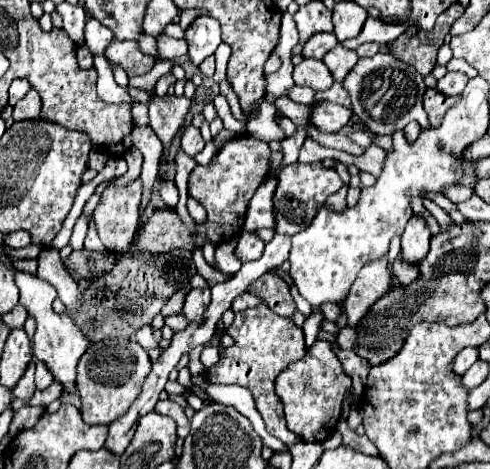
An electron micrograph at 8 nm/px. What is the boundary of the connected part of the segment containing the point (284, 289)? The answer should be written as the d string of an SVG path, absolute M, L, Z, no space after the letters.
M270 272L261 275L261 279L253 281L247 291L257 295L267 307L273 305L269 309L281 317L293 317L293 313L297 311L289 286L278 275Z

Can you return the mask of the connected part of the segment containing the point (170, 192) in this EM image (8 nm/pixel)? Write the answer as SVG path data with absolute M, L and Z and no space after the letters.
M163 181L161 183L161 189L159 189L159 195L161 199L165 201L165 205L177 205L177 187L173 181Z

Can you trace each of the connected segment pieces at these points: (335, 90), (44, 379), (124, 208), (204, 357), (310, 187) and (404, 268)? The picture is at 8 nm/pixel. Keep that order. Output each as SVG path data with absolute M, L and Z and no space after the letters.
M333 83L327 91L321 91L315 95L317 99L327 99L327 101L333 101L337 105L343 105L347 109L351 109L351 99L349 99L349 93L341 87L341 83Z
M37 363L37 373L35 373L35 383L37 383L37 389L39 391L43 391L43 389L47 389L49 385L51 385L51 375L49 375L49 371L45 371L45 363Z
M141 179L125 187L105 187L101 203L93 211L93 219L97 225L97 233L107 249L123 253L133 243L139 227L141 195Z
M206 347L201 353L201 363L206 369L211 368L217 361L219 361L219 351L216 347Z
M301 163L287 165L279 173L279 185L277 185L275 199L273 199L275 201L275 215L277 215L277 233L295 235L301 229L309 227L309 223L313 221L317 211L323 207L325 199L329 195L337 193L341 187L343 187L343 181L335 169L319 167L317 163L315 165L301 165Z
M401 253L397 255L395 263L393 263L393 279L402 285L407 285L414 281L419 276L419 271L416 267L409 266L403 259Z

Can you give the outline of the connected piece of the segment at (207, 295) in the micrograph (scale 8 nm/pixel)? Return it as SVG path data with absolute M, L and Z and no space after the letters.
M205 287L205 289L191 289L185 297L185 305L183 305L183 315L189 319L189 321L201 321L203 319L203 313L209 305L209 299L211 299L211 291Z

